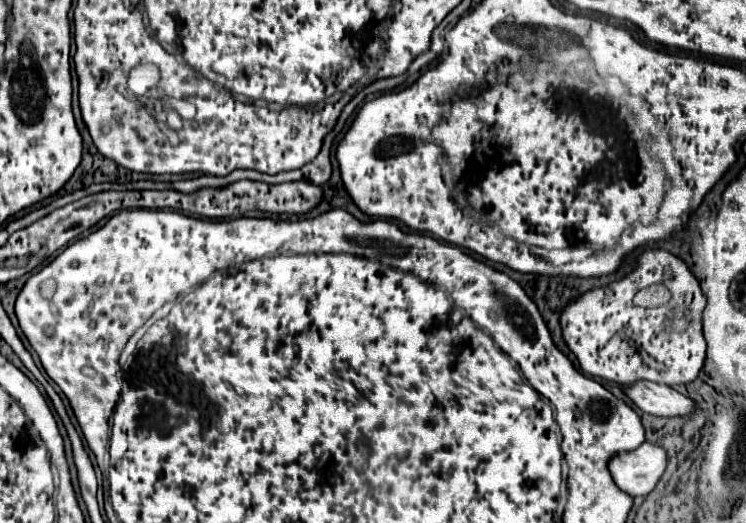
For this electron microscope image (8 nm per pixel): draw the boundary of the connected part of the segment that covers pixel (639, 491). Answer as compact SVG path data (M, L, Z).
M641 444L637 450L619 454L609 462L615 484L627 494L647 496L667 470L667 452L655 444Z

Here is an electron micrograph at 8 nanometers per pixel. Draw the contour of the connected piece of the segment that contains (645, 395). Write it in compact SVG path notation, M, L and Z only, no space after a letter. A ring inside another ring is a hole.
M639 380L627 388L627 396L647 414L653 416L689 416L695 412L695 402L663 384Z

